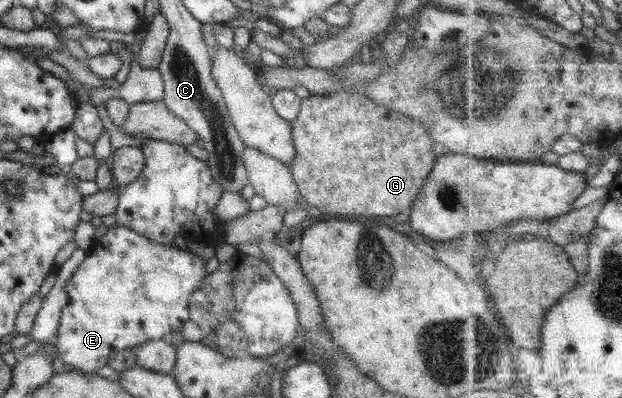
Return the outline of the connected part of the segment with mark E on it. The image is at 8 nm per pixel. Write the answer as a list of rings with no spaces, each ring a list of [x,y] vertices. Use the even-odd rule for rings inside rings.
[[[117,225],[109,227],[105,235],[96,238],[91,249],[86,252],[85,259],[75,268],[74,274],[63,284],[62,288],[65,292],[67,303],[64,305],[63,309],[61,309],[56,337],[53,339],[55,341],[54,347],[58,353],[57,358],[60,360],[60,363],[70,365],[74,371],[79,371],[81,374],[91,374],[97,371],[97,369],[101,369],[101,367],[106,364],[108,357],[115,351],[129,348],[135,350],[137,346],[146,341],[157,341],[160,340],[163,335],[171,333],[171,331],[180,331],[181,325],[190,319],[187,311],[188,298],[197,289],[200,281],[206,276],[205,263],[205,259],[195,256],[195,254],[184,248],[181,243],[175,246],[171,244],[160,244],[152,242],[149,238],[144,238],[142,235],[136,234],[134,231],[131,231],[131,229]]]

